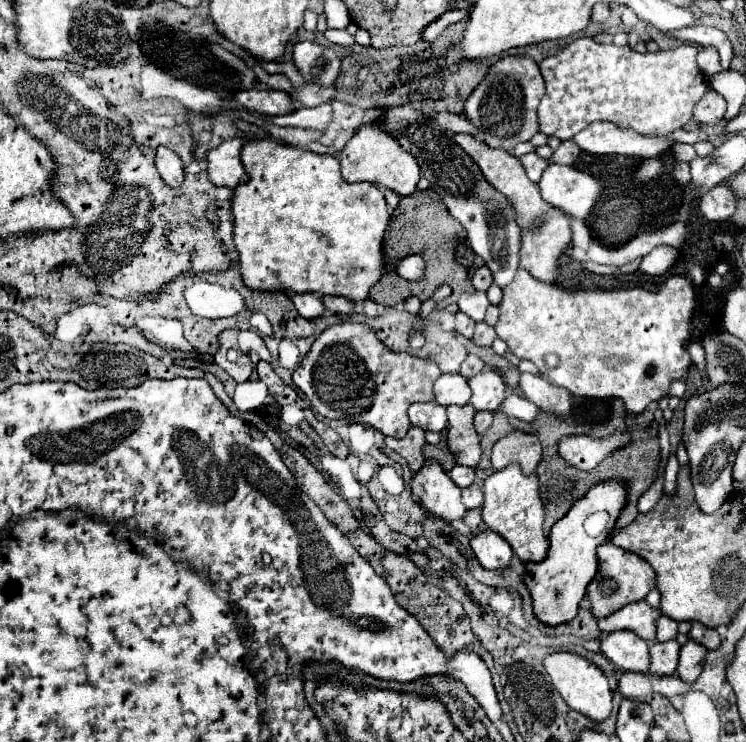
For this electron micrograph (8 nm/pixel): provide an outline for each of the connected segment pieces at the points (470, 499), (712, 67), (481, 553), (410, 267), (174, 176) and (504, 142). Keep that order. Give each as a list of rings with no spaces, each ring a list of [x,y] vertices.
[[[470,486],[470,488],[462,490],[462,502],[466,504],[468,510],[480,508],[484,502],[484,490],[480,486]]]
[[[712,46],[702,48],[698,54],[698,66],[704,74],[716,74],[716,72],[722,71],[717,50]]]
[[[492,530],[472,536],[470,546],[472,546],[480,566],[486,570],[508,568],[508,564],[512,562],[512,556],[514,556],[512,548],[508,548],[508,542],[502,536],[496,536],[496,532],[492,532]]]
[[[410,254],[406,258],[402,258],[396,266],[396,274],[400,274],[406,280],[420,280],[424,276],[424,260],[418,254]]]
[[[160,146],[156,150],[156,168],[162,176],[162,180],[172,186],[172,188],[178,188],[184,180],[184,170],[182,170],[182,162],[180,162],[180,156],[176,152],[172,152],[170,148],[166,146]]]
[[[508,56],[492,66],[484,82],[466,100],[466,116],[480,130],[480,138],[490,148],[512,152],[518,142],[528,142],[538,132],[536,108],[544,96],[544,78],[538,64],[530,58]]]

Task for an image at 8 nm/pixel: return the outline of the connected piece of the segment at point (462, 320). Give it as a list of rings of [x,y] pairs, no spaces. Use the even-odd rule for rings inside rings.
[[[458,312],[458,314],[456,314],[456,332],[462,334],[464,338],[470,338],[470,336],[472,336],[474,324],[476,324],[476,322],[474,322],[472,318],[468,318],[464,312]]]

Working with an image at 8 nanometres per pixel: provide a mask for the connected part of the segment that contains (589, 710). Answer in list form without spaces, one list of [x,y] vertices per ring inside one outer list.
[[[556,652],[556,654],[548,654],[544,658],[544,666],[552,678],[552,684],[556,686],[556,690],[560,692],[560,696],[564,698],[564,702],[580,712],[582,716],[594,720],[594,722],[604,722],[610,712],[612,712],[612,690],[608,686],[608,680],[604,676],[604,672],[590,662],[584,656],[578,654],[570,654],[570,652]]]

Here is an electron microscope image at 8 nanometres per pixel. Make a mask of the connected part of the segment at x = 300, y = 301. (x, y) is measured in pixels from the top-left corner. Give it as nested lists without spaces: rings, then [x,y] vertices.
[[[306,292],[306,294],[292,294],[292,302],[298,310],[298,314],[306,320],[316,320],[326,312],[326,306],[318,294]]]

